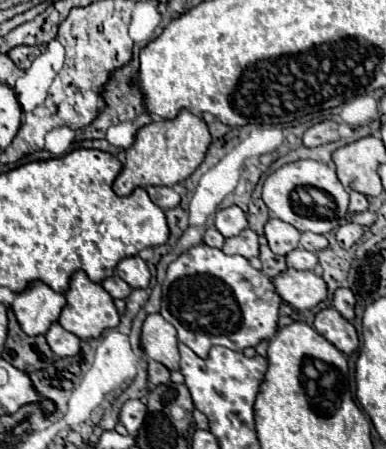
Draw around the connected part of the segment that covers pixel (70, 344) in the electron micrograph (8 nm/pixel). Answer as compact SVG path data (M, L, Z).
M59 323L51 325L45 339L47 339L47 345L51 347L51 351L59 357L75 357L81 353L81 339L75 337L73 333L65 331Z

